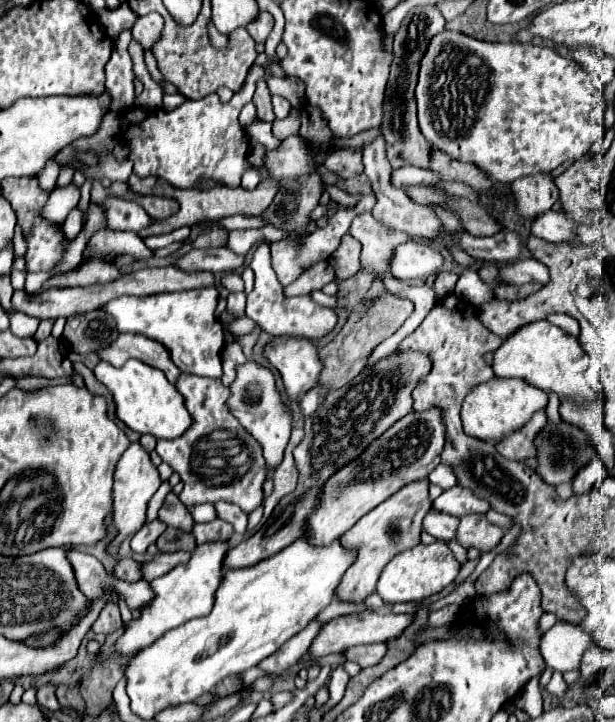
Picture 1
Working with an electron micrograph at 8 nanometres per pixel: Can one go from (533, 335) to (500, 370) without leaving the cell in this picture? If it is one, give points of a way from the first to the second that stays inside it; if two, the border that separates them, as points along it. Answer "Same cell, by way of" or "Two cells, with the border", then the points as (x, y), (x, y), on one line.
Same cell, by way of (517, 350)

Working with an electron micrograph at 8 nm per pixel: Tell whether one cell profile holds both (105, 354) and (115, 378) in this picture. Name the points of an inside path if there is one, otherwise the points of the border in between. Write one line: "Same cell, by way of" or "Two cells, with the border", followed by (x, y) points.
Two cells, with the border (101, 361), (119, 368), (123, 367), (127, 361), (139, 360), (144, 364), (150, 365), (152, 368), (159, 369), (174, 384)

